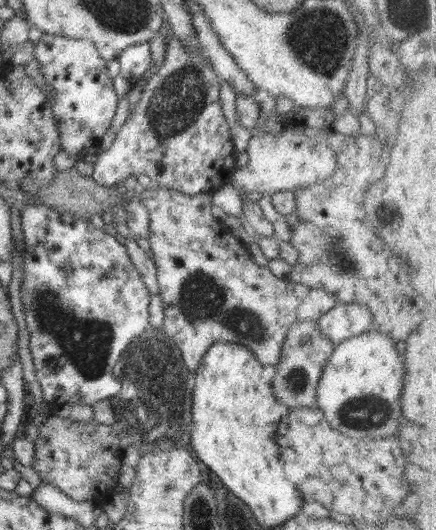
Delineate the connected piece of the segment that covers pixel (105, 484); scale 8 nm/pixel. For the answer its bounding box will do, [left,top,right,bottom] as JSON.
[31,416,124,506]

